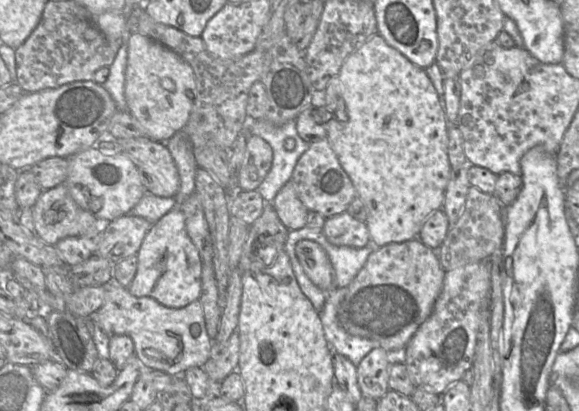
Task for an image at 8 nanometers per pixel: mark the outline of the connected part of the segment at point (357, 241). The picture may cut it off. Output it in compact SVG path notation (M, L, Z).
M346 211L327 218L322 232L328 242L335 246L363 248L371 244L366 224L355 219Z

